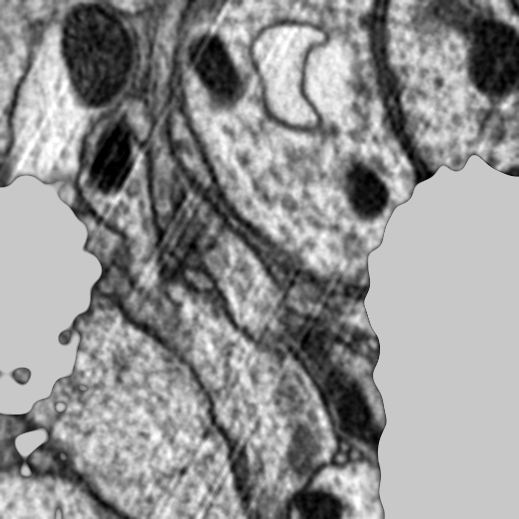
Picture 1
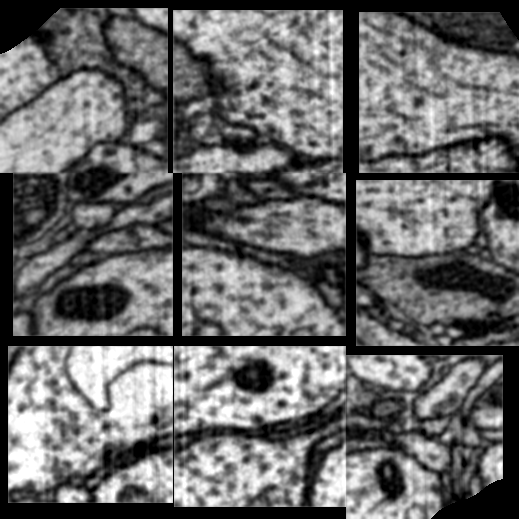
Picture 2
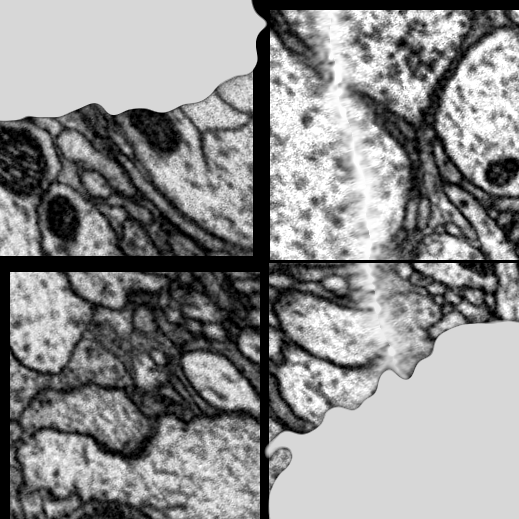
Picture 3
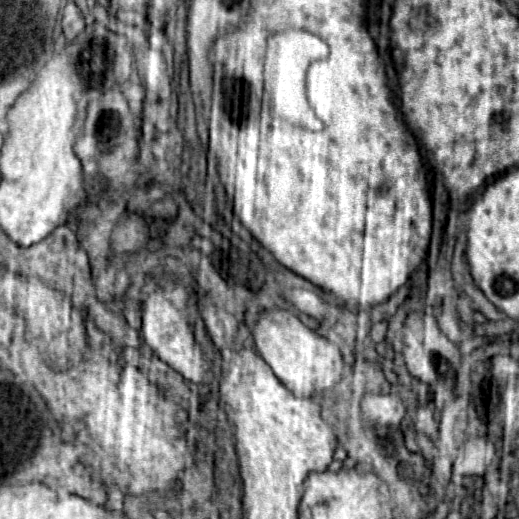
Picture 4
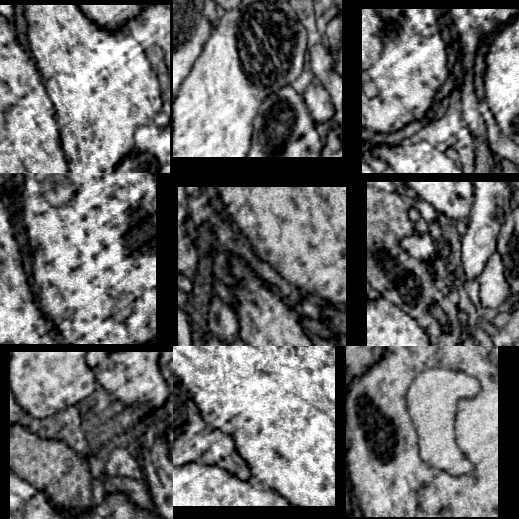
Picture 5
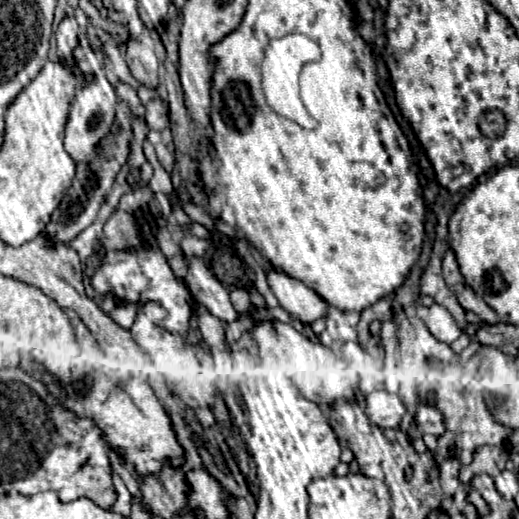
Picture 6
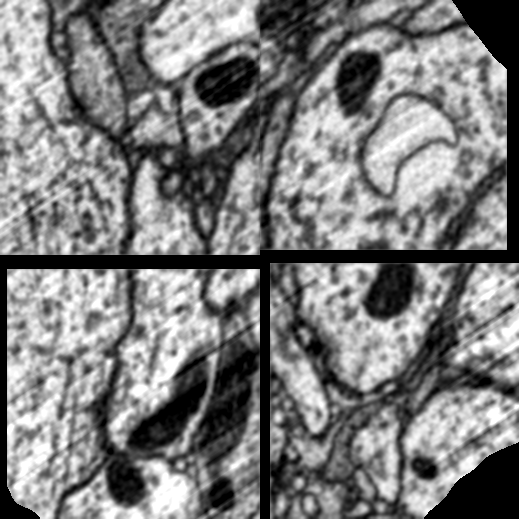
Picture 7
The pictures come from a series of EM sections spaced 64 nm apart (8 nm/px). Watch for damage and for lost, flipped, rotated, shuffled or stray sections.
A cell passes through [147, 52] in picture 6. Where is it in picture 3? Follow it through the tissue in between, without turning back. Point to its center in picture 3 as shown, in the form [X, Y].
[73, 145]

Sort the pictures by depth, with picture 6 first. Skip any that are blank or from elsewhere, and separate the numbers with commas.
6, 4, 3, 5, 2, 1, 7

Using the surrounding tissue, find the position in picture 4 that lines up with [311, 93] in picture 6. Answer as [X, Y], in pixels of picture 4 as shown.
[319, 94]

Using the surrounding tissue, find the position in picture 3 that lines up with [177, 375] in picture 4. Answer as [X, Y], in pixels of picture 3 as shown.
[250, 420]

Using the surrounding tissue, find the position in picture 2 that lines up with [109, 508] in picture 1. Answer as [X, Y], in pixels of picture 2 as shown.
[417, 19]

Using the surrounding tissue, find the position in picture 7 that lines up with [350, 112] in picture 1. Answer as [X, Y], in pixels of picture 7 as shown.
[416, 214]

